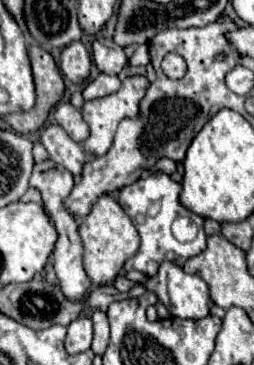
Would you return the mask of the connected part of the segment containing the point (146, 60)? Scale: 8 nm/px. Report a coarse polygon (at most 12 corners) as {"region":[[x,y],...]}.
{"region":[[147,44],[137,47],[128,66],[146,66],[150,63]]}

